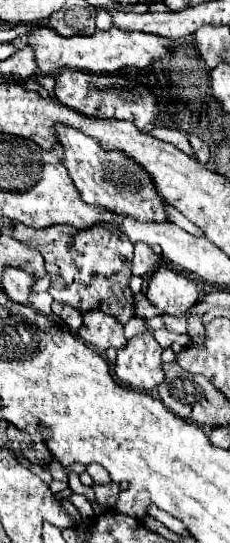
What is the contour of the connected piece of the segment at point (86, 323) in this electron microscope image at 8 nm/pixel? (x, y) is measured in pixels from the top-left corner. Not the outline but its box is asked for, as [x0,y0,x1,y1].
[77,309,127,351]

